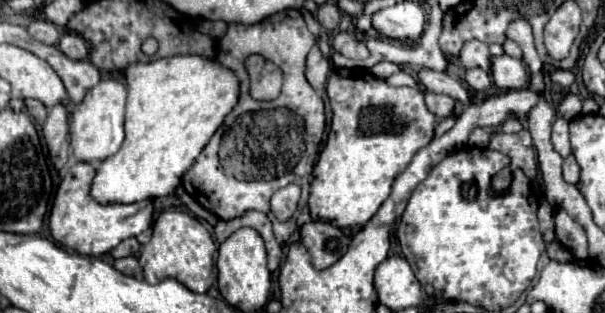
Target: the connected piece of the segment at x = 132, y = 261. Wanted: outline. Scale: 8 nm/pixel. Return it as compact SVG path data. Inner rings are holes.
M129 256L129 258L121 258L121 260L115 260L113 266L115 266L119 272L123 272L125 276L133 276L133 278L137 278L137 280L143 278L143 270L141 270L137 258L133 258L133 256Z

